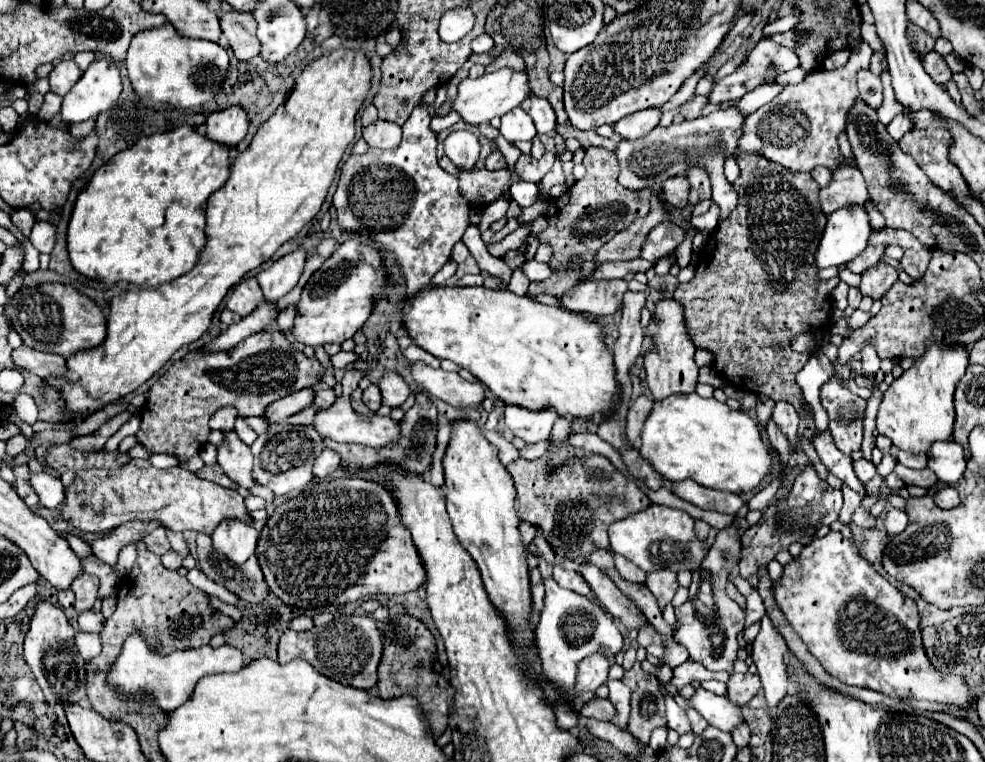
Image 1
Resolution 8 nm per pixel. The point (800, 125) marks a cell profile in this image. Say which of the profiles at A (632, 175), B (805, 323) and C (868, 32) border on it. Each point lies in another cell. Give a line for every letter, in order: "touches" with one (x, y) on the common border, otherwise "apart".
A: touches (741, 132)
B: touches (774, 162)
C: touches (869, 44)

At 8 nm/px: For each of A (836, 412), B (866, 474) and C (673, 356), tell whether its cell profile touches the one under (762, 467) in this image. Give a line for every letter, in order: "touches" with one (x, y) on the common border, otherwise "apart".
A: apart
B: apart
C: touches (675, 393)

